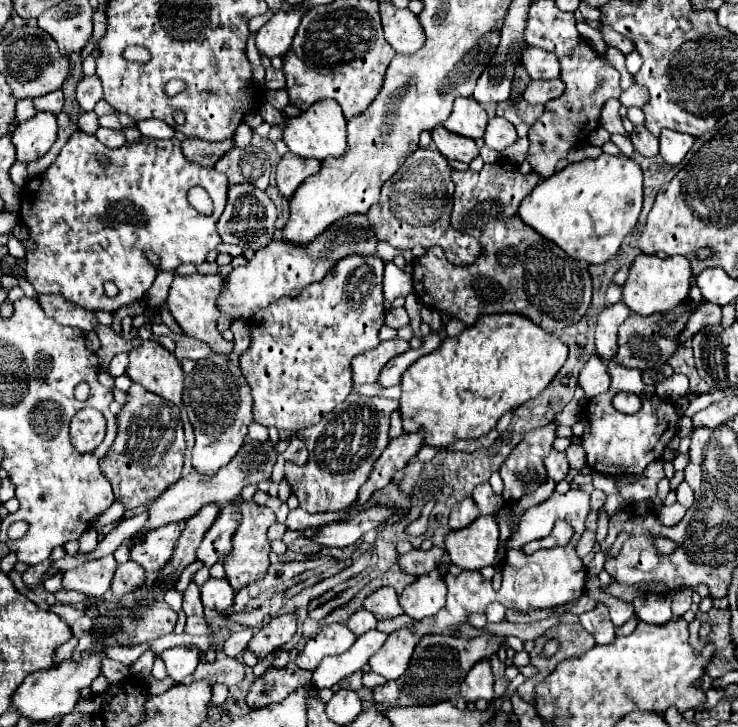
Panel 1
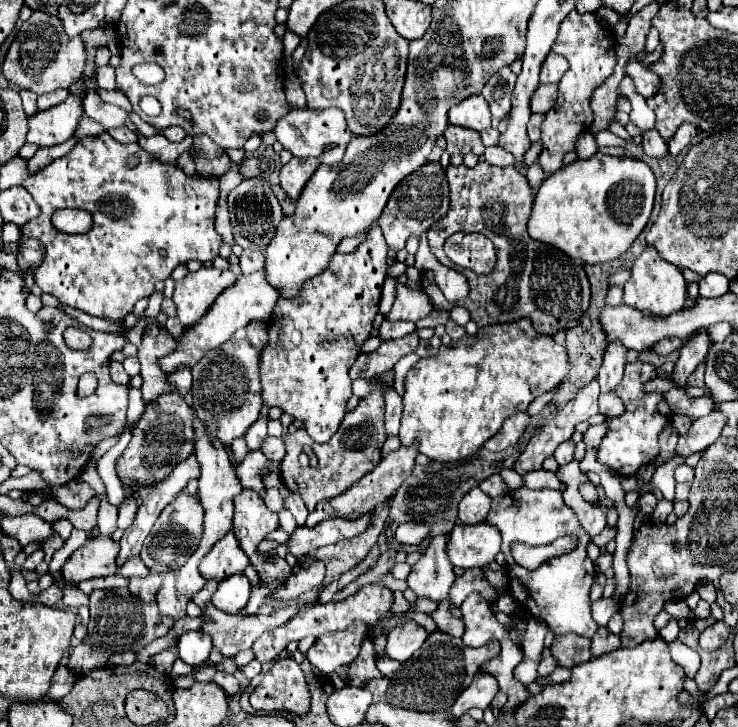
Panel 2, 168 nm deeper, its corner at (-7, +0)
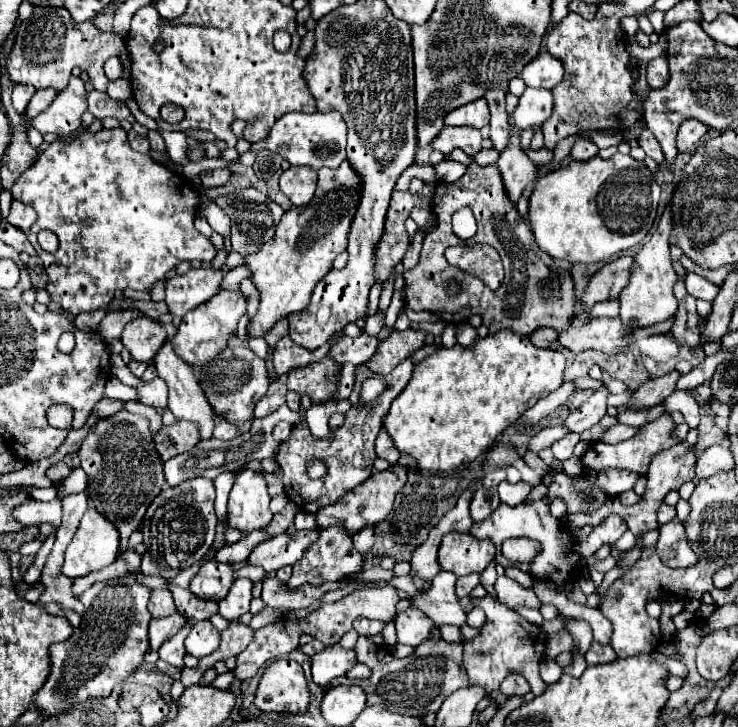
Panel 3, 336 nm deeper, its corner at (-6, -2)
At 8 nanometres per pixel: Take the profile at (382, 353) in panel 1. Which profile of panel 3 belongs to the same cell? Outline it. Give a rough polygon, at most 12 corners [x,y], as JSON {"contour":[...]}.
{"contour":[[424,330],[394,332],[366,362],[386,376],[424,346]]}

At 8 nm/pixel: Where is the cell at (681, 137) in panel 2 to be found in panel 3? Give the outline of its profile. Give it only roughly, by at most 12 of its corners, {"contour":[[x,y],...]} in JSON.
{"contour":[[684,120],[678,138],[678,152],[692,150],[708,128],[698,120]]}

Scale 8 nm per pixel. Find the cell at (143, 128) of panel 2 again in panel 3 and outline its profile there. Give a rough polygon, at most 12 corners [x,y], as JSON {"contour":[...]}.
{"contour":[[88,92],[88,110],[94,118],[130,116],[122,102],[110,100],[104,92]]}

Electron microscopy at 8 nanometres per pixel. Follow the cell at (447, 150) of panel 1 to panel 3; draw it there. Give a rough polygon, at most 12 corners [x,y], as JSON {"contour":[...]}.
{"contour":[[444,126],[432,146],[442,154],[482,150],[482,134],[470,126]]}

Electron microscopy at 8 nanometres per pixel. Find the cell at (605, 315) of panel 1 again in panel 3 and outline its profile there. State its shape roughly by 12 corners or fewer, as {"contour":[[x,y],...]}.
{"contour":[[606,384],[594,390],[564,424],[584,432],[606,414]]}

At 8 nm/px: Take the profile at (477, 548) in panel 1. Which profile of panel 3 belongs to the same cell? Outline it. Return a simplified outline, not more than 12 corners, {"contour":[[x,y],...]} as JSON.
{"contour":[[468,532],[442,538],[442,570],[466,576],[494,560],[490,540]]}

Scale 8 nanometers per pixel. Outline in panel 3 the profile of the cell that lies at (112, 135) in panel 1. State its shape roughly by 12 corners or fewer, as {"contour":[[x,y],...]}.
{"contour":[[128,132],[130,148],[148,154],[150,142],[148,138]]}

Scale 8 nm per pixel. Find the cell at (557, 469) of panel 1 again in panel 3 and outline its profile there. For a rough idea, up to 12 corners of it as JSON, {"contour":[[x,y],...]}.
{"contour":[[568,434],[552,444],[554,458],[560,462],[572,456],[580,440]]}

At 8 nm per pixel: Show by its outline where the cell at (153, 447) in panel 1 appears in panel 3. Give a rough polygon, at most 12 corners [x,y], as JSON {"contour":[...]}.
{"contour":[[186,420],[156,432],[154,448],[162,460],[198,444],[198,430]]}

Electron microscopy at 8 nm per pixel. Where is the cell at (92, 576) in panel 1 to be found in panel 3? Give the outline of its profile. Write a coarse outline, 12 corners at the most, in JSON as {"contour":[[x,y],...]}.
{"contour":[[90,506],[62,574],[86,576],[120,554],[114,524]]}

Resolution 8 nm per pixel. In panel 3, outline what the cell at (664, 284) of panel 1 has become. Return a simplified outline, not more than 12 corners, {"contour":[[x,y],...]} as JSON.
{"contour":[[668,208],[620,294],[626,326],[678,310]]}

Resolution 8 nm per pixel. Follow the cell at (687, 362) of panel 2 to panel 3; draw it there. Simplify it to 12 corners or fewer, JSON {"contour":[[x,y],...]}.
{"contour":[[672,370],[642,384],[628,408],[656,406],[668,398],[682,374]]}

